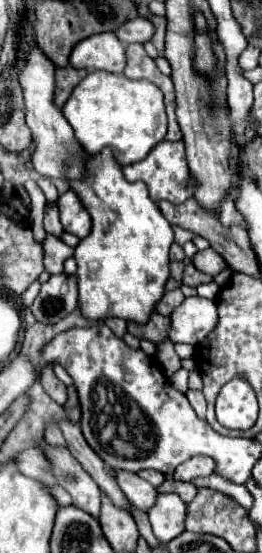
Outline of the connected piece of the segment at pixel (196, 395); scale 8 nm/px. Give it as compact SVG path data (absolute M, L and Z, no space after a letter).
M187 390L185 396L187 396L189 404L193 406L193 410L197 412L197 416L199 416L199 418L205 418L205 408L207 408L207 404L205 404L203 392L199 392L199 390Z

